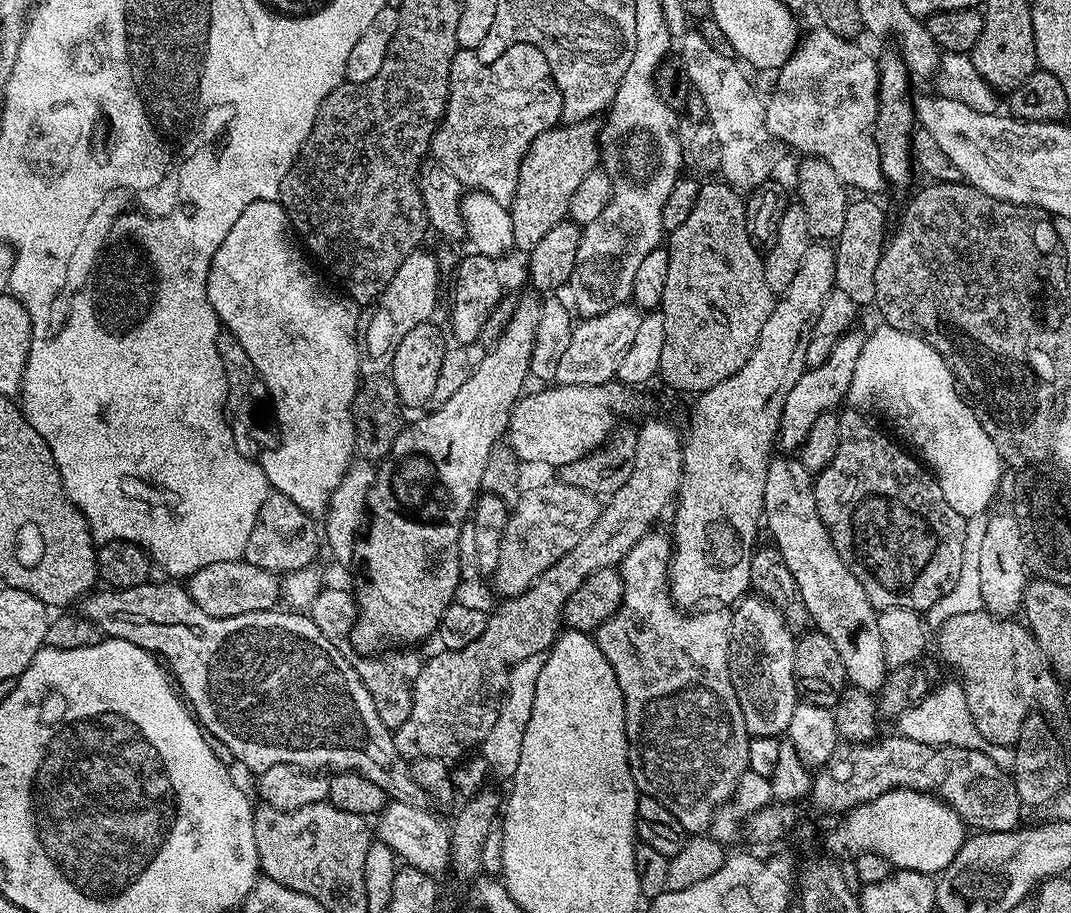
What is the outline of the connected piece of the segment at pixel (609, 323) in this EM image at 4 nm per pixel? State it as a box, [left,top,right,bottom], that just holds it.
[555,304,642,386]

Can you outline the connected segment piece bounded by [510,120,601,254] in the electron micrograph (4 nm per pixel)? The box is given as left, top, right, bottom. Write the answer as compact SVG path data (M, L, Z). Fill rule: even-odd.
M592 120L581 124L561 123L548 128L526 150L522 166L518 170L516 196L512 199L510 211L514 222L514 242L521 253L531 252L538 241L553 226L558 226L568 216L570 198L581 185L583 178L601 163L598 128Z

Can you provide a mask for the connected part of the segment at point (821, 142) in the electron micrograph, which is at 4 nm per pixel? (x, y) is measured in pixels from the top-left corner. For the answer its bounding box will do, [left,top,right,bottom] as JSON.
[765,26,886,194]

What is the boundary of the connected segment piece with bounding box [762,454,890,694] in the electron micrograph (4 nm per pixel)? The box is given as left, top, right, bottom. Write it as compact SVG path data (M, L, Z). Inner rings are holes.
M781 455L781 460L777 458L769 459L768 473L766 474L766 494L764 495L763 523L766 525L766 532L772 535L771 543L782 554L790 574L794 574L794 582L800 591L802 602L808 611L808 619L834 646L838 649L838 654L842 654L842 666L846 666L848 684L854 688L864 688L867 692L879 693L884 679L890 671L886 658L884 657L884 647L882 646L882 633L878 631L878 610L866 598L866 590L862 590L862 582L850 574L846 562L838 554L822 518L818 514L818 506L814 498L814 476L798 458L791 455Z

